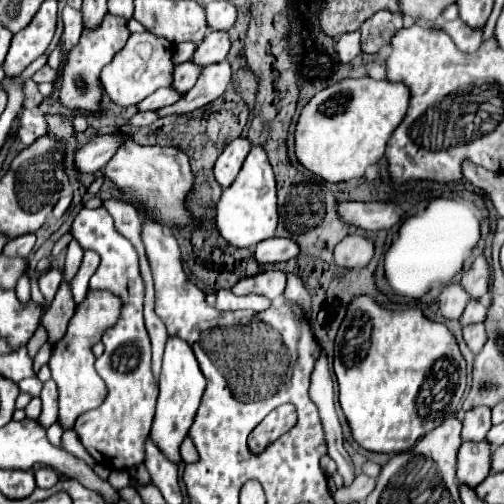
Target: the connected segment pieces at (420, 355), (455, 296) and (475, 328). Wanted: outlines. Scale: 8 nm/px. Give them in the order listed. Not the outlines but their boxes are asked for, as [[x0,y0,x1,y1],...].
[[334,295,466,453],[438,283,470,319],[464,323,486,353]]

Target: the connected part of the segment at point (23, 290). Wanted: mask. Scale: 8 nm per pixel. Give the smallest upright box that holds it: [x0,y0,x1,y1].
[16,268,30,305]

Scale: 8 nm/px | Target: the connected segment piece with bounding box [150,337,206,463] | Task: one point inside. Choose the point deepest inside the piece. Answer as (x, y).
(181, 383)

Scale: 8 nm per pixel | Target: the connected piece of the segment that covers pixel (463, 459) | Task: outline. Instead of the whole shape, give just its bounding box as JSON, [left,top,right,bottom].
[458,441,492,487]

